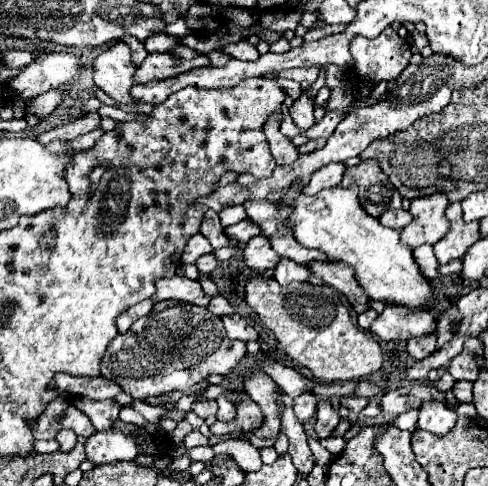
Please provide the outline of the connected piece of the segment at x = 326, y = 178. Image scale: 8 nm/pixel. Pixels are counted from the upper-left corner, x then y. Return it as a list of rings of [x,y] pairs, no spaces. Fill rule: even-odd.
[[[328,164],[328,166],[320,168],[318,172],[314,172],[314,176],[312,176],[312,180],[308,182],[308,186],[304,188],[304,192],[308,192],[308,196],[310,196],[310,194],[320,192],[322,188],[338,186],[340,180],[342,180],[344,170],[346,170],[344,164]]]

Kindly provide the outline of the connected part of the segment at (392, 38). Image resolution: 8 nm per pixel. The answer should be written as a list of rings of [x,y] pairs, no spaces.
[[[390,26],[372,40],[356,36],[350,42],[350,54],[356,62],[356,72],[372,84],[396,78],[408,66],[412,56],[410,44]]]

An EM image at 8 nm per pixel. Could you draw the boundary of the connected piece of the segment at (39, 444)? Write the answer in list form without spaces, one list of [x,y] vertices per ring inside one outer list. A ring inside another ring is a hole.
[[[55,439],[52,440],[34,440],[34,451],[45,454],[53,453],[60,450],[60,445]]]

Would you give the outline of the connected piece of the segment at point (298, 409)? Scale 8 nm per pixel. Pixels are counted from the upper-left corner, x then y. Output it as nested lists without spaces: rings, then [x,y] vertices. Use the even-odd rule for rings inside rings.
[[[302,394],[294,400],[294,412],[302,422],[308,422],[316,414],[316,396],[312,394]]]

